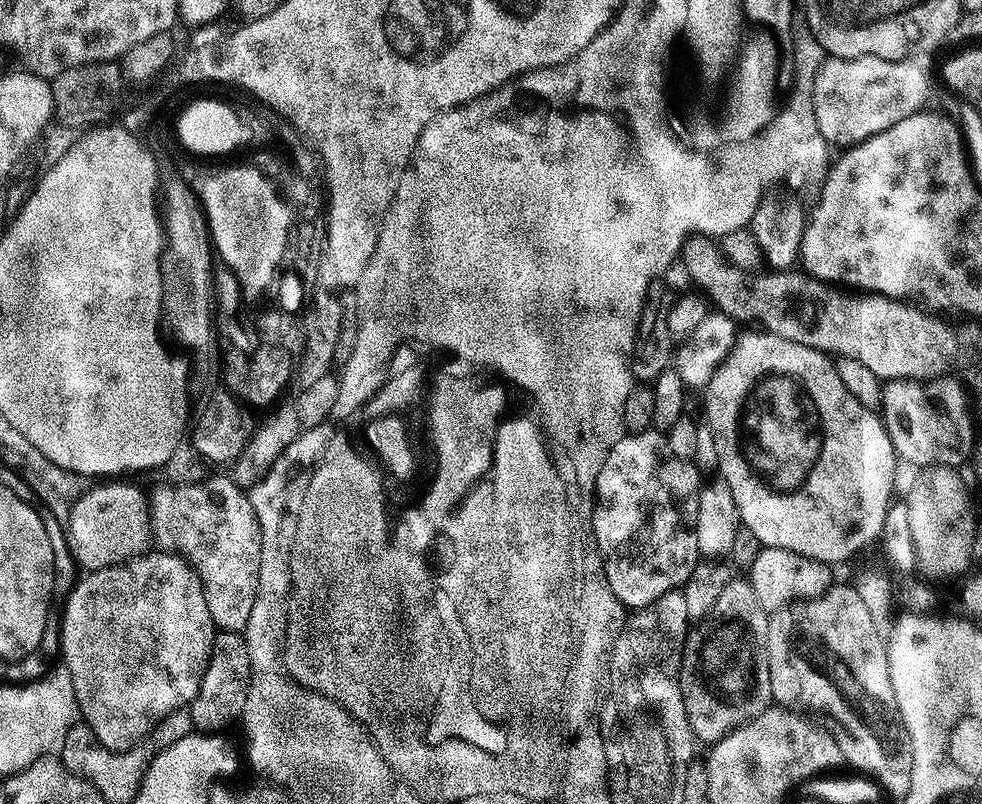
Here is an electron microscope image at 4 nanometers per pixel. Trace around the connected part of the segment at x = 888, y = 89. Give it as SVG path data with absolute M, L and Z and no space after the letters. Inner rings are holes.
M833 56L825 59L820 65L812 87L812 105L814 118L822 138L829 145L851 146L861 144L874 134L882 134L882 130L890 130L894 122L902 122L902 118L910 118L910 114L921 111L928 100L928 72L916 61L916 58L903 60L887 60L863 56L862 58L838 58Z

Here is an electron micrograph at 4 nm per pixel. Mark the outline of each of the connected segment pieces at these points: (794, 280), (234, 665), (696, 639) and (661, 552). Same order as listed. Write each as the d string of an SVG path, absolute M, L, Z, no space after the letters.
M699 234L689 235L684 241L684 244L680 247L679 258L682 262L686 262L686 267L689 271L689 278L693 285L700 287L697 288L711 303L714 305L715 311L721 312L722 314L729 316L730 319L735 322L739 322L744 326L759 326L765 332L773 332L778 334L782 338L786 338L790 342L798 342L802 346L810 346L816 348L818 351L825 354L831 354L833 357L839 358L845 356L846 358L855 358L856 361L862 362L870 370L874 370L874 374L882 382L890 380L934 380L945 375L944 372L952 364L952 359L956 356L956 338L952 334L951 330L943 324L936 316L931 316L928 312L923 312L920 308L911 308L910 305L904 304L903 299L893 298L890 296L878 296L875 294L848 294L852 296L844 297L839 287L833 286L822 280L815 280L813 276L805 275L800 270L772 270L767 274L769 276L758 276L760 274L753 274L751 271L744 271L739 269L738 266L732 265L727 258L724 256L724 252L721 245L717 243L713 237L702 236Z
M217 631L206 674L202 674L200 689L190 705L193 729L204 734L220 734L225 731L223 728L230 727L235 720L237 723L243 717L250 685L250 654L246 650L243 635L239 632Z
M733 578L726 586L726 590L722 590L718 602L712 604L712 609L684 639L684 653L680 655L679 679L682 702L686 706L686 718L690 722L692 735L701 745L716 744L731 734L735 728L749 724L755 716L762 714L773 703L766 650L769 615L754 595L751 583L747 579Z
M649 430L647 432L628 432L621 436L618 442L614 442L610 454L606 454L606 462L602 462L600 473L596 479L596 491L594 493L591 519L592 539L596 541L596 548L600 552L600 557L604 559L604 573L610 582L610 590L614 590L614 594L618 594L618 598L624 603L625 609L635 610L645 608L654 603L658 598L662 598L662 594L683 589L685 582L688 581L690 574L694 570L694 566L701 563L702 557L696 545L698 498L700 497L701 487L702 473L700 469L696 467L692 460L683 460L675 456L668 445L668 437L663 432L655 430Z

